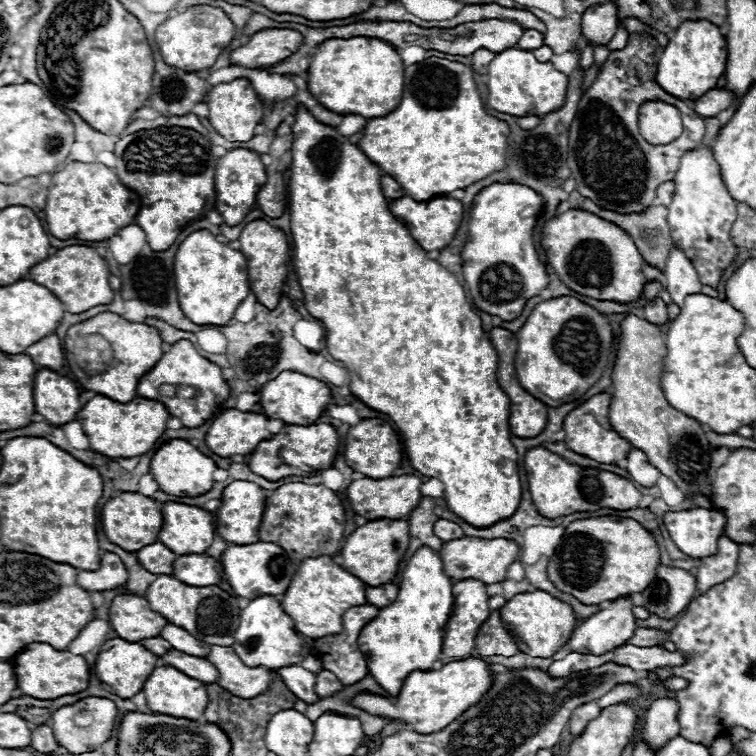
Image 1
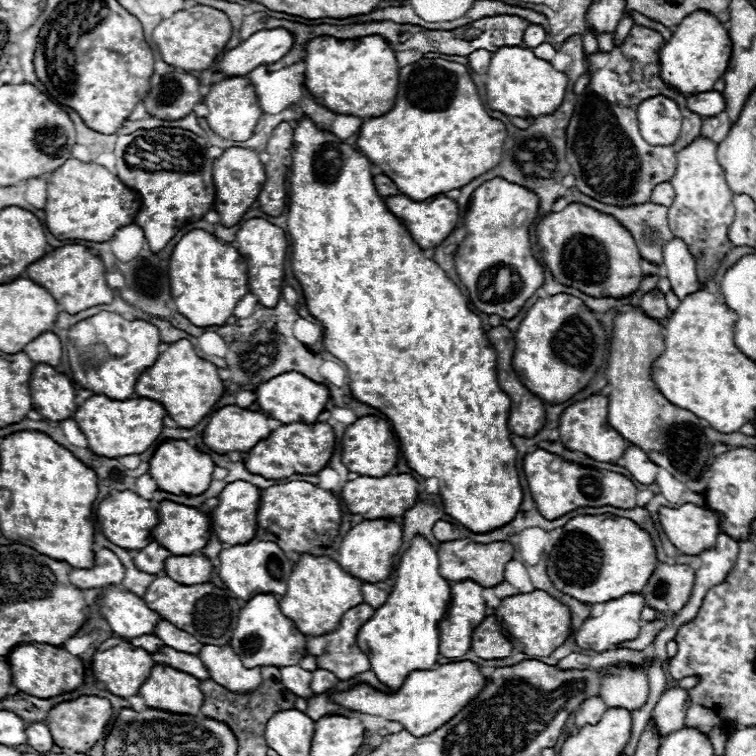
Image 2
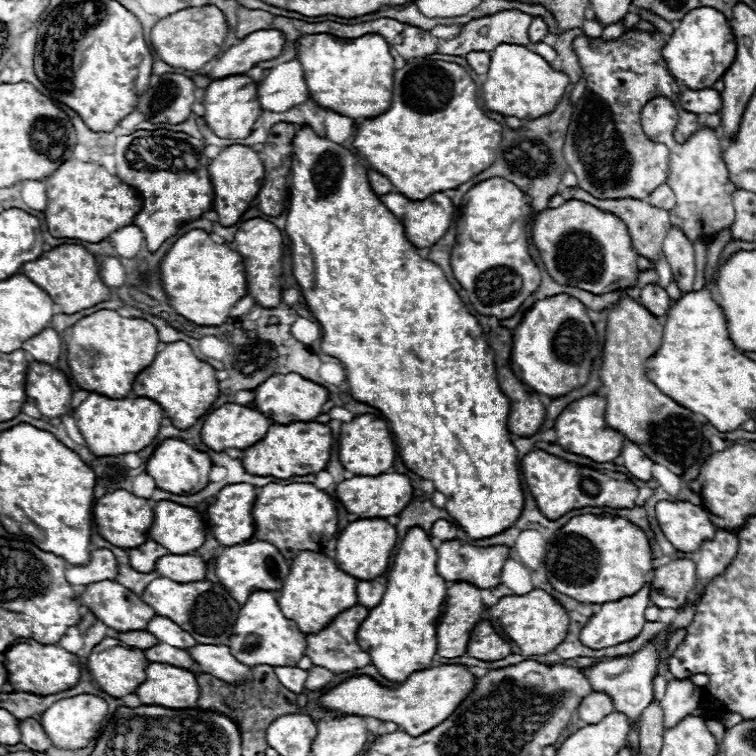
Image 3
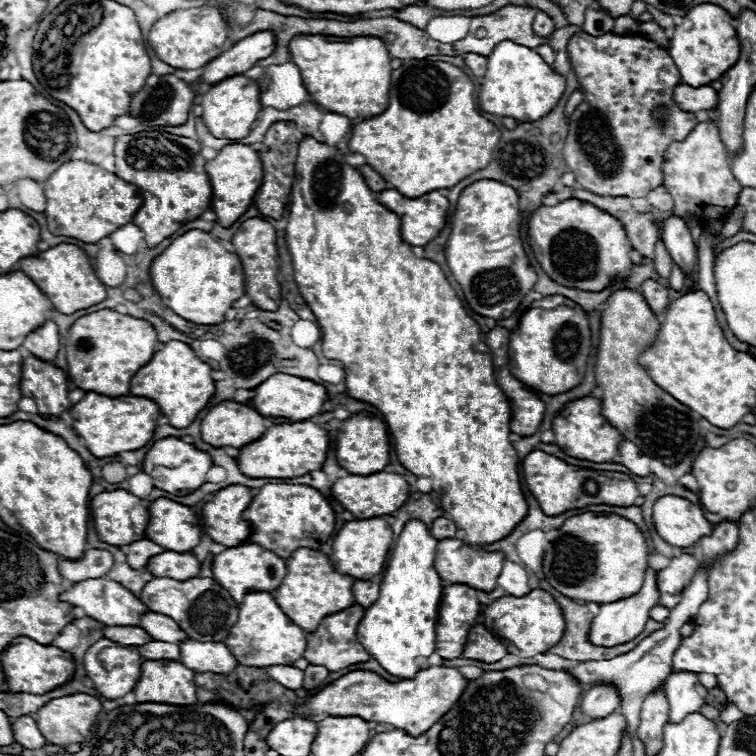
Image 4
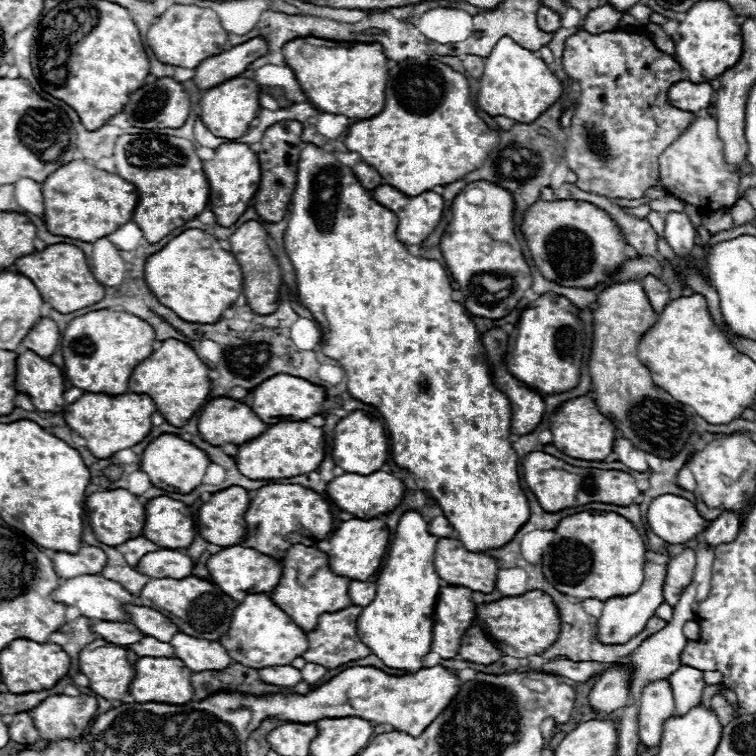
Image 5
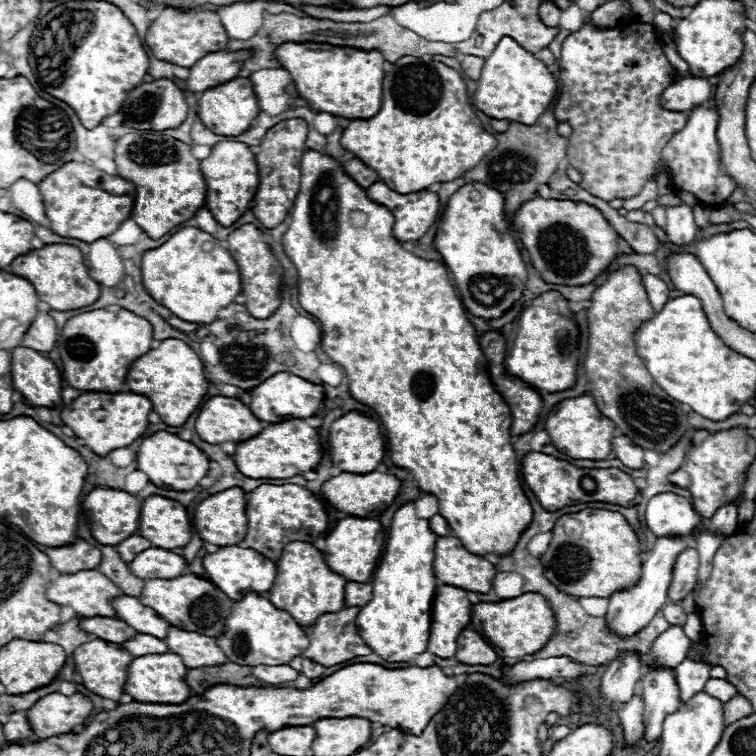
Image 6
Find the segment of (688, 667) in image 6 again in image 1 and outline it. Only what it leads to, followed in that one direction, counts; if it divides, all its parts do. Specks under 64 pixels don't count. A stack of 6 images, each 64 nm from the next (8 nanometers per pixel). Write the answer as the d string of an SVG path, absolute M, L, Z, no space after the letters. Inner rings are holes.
M674 696L658 698L652 702L642 726L642 738L650 744L654 752L658 752L672 736L680 732L678 710L680 704Z

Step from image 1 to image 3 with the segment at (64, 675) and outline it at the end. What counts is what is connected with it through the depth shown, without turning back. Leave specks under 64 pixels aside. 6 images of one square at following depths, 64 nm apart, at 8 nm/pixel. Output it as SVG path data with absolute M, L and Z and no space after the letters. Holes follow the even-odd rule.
M18 640L4 652L4 666L8 672L8 682L16 692L36 692L38 696L48 696L52 692L62 692L72 688L80 680L78 656L66 652L54 644L40 644L34 640Z

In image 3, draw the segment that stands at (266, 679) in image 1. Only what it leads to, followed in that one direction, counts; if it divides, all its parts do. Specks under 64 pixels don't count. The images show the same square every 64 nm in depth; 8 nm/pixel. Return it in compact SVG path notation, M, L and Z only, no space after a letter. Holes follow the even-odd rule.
M196 644L196 648L188 648L192 660L200 666L202 672L212 674L224 682L238 684L242 676L248 676L248 666L240 664L232 654L230 648L224 644Z

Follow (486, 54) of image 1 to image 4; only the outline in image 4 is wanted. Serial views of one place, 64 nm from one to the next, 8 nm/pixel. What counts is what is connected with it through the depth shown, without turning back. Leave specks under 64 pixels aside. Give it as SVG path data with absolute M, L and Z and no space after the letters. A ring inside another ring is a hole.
M464 54L462 58L464 58L466 66L472 70L472 74L474 74L474 76L484 76L484 72L486 72L486 62L488 62L488 58L486 58L486 56L478 56L478 54Z

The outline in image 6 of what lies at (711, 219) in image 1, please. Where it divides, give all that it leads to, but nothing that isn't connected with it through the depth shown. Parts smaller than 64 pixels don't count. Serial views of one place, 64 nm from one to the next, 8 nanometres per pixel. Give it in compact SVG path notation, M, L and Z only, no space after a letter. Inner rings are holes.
M696 106L688 112L686 126L668 140L668 144L662 148L662 162L672 174L672 180L682 190L688 190L694 194L696 200L718 206L722 204L734 190L736 184L730 180L720 166L720 144L716 140L716 128L718 128L718 112L716 108L704 108Z

